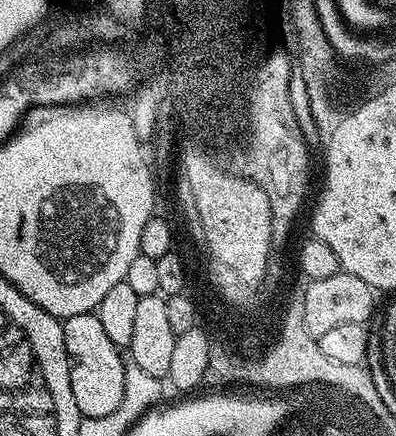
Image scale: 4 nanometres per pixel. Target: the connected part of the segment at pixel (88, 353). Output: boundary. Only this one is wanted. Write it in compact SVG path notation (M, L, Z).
M91 311L63 320L63 324L66 353L68 362L72 365L70 389L74 389L74 401L78 405L81 416L85 419L93 419L94 417L106 417L106 413L114 413L114 409L118 409L118 404L122 401L122 389L126 385L126 373L124 372L126 359L121 348L116 347L114 341L110 341L109 335L104 332L102 321L98 321L96 314Z

